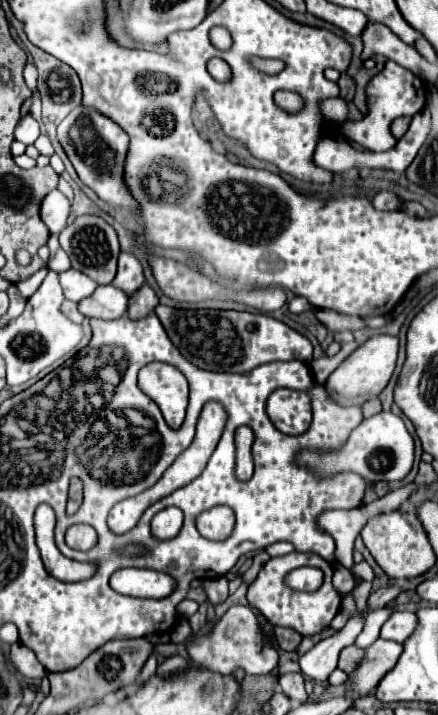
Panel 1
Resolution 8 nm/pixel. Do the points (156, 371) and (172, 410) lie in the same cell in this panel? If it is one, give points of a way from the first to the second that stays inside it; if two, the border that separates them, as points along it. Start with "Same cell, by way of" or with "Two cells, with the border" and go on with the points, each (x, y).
Same cell, by way of (157, 390)

